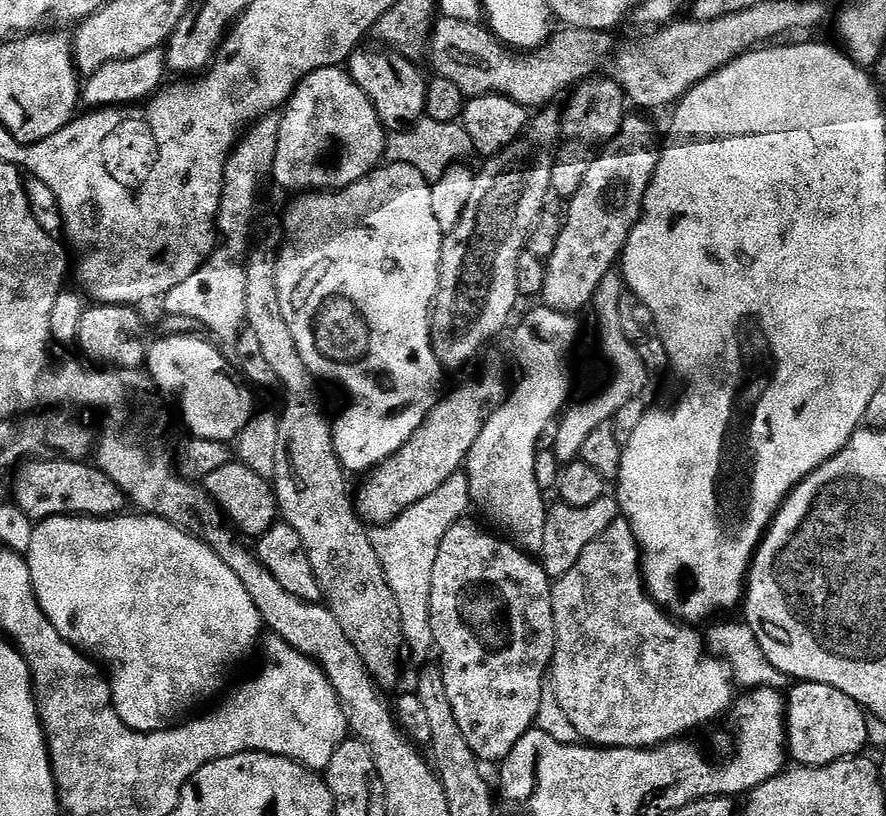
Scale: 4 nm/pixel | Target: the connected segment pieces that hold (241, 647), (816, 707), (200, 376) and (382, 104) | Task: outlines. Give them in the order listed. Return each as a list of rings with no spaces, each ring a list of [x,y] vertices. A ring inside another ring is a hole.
[[[128,515],[55,516],[39,521],[32,529],[30,550],[26,554],[26,559],[30,566],[30,578],[34,582],[34,594],[46,618],[50,618],[54,630],[62,634],[67,644],[74,645],[79,652],[83,652],[97,665],[106,669],[107,679],[112,686],[112,704],[116,707],[116,713],[122,718],[122,722],[126,722],[126,726],[139,732],[158,732],[187,717],[191,713],[188,712],[191,708],[198,707],[207,696],[214,695],[223,686],[228,671],[239,660],[246,659],[251,654],[256,639],[258,639],[257,644],[261,639],[262,621],[260,611],[254,606],[246,586],[242,586],[238,574],[234,574],[234,570],[230,570],[230,566],[226,566],[226,562],[222,562],[222,558],[218,558],[216,551],[209,544],[205,544],[199,535],[179,528],[177,524],[172,524],[160,516]]]
[[[796,682],[787,689],[786,692],[786,752],[789,757],[792,756],[797,765],[805,768],[817,768],[818,766],[826,766],[830,762],[838,762],[839,760],[848,760],[851,756],[859,756],[865,751],[864,747],[869,747],[870,737],[868,735],[868,717],[869,713],[858,702],[854,702],[854,698],[850,698],[850,694],[842,694],[842,690],[838,690],[834,686],[826,686],[825,684],[809,684],[807,682]]]
[[[200,334],[161,335],[161,340],[157,344],[155,341],[154,344],[155,351],[156,348],[160,351],[160,357],[157,360],[155,357],[151,361],[150,375],[161,393],[170,392],[176,395],[180,402],[186,400],[206,404],[204,412],[190,412],[184,420],[185,426],[189,428],[187,431],[191,435],[232,442],[254,414],[252,396],[243,388],[245,385],[238,379],[229,357],[227,360],[215,348],[217,345],[211,339],[203,340],[202,337],[203,335]]]
[[[361,46],[348,57],[346,70],[362,86],[362,94],[370,98],[378,118],[384,123],[389,133],[403,132],[425,118],[426,90],[428,80],[403,52],[380,50],[384,52],[367,52],[367,47]]]

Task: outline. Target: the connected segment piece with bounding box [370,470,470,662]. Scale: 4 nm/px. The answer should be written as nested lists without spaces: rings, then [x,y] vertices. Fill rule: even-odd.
[[[459,470],[452,477],[447,478],[434,494],[422,498],[420,502],[410,506],[388,524],[373,527],[370,532],[374,550],[398,598],[407,651],[409,653],[412,651],[413,658],[420,660],[419,662],[427,661],[434,648],[432,628],[428,624],[434,558],[438,558],[438,546],[442,538],[446,538],[446,530],[450,530],[450,526],[459,524],[465,519],[467,512],[464,511],[467,508],[470,508],[468,473]]]

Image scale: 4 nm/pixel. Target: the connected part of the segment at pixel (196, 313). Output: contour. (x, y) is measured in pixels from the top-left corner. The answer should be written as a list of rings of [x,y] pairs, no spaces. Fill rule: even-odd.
[[[216,256],[209,257],[185,282],[180,282],[162,298],[165,313],[168,316],[186,316],[194,318],[207,328],[217,341],[224,341],[228,346],[233,345],[240,336],[246,324],[246,278],[245,267],[236,262],[224,262]],[[220,339],[220,340],[219,340]]]

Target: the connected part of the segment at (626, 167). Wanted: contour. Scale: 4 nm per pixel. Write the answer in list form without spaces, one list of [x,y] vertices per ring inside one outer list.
[[[628,114],[620,133],[603,145],[600,157],[597,155],[589,163],[578,194],[567,201],[568,217],[563,217],[558,246],[554,246],[554,254],[546,261],[543,307],[580,314],[591,305],[602,278],[617,267],[626,242],[632,239],[632,231],[640,223],[646,190],[660,161],[661,147],[661,141],[656,141],[655,126],[640,116]]]

